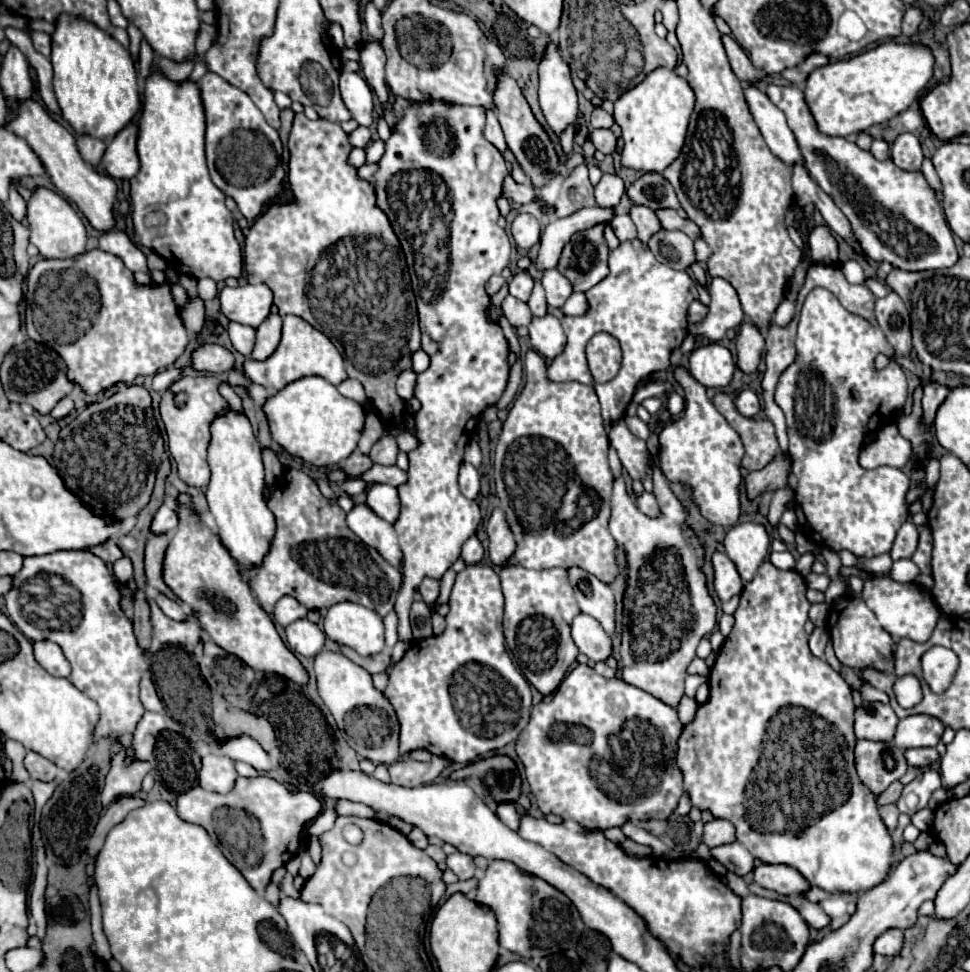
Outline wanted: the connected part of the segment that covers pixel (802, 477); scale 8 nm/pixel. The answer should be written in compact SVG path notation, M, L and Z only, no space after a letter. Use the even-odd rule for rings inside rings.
M812 289L800 311L798 335L796 335L796 361L782 373L776 385L776 405L786 415L792 473L798 479L794 512L800 531L814 543L832 551L848 549L856 557L876 557L890 553L898 521L898 469L876 467L862 469L858 465L858 453L866 431L874 431L892 419L892 411L900 409L908 395L904 371L894 361L894 349L886 341L884 333L870 321L848 313L840 301L828 289ZM884 353L890 357L886 369L874 369L874 357Z

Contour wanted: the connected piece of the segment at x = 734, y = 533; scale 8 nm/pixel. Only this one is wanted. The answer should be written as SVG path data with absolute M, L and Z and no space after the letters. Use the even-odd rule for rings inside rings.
M740 523L726 533L726 555L736 563L742 581L750 581L770 549L770 537L760 523Z

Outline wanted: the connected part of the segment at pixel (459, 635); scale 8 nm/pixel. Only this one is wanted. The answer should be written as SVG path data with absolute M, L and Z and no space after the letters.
M468 565L456 575L456 583L450 595L450 613L446 615L446 629L438 637L412 641L402 661L398 661L388 673L388 685L384 689L386 699L392 703L400 725L400 751L426 749L434 755L448 757L454 763L472 763L480 755L502 749L518 739L520 731L530 719L532 693L530 683L512 663L504 643L504 597L500 589L500 577L492 567Z

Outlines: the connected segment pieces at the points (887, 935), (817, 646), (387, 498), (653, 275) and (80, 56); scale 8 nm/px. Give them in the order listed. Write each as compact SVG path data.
M888 929L874 941L872 949L878 955L894 955L902 947L902 941L904 941L904 935L900 929Z
M816 627L810 635L810 651L816 655L816 657L824 657L824 647L826 643L830 641L830 635L826 629L820 629Z
M374 483L368 487L366 491L368 495L368 507L382 517L384 521L388 521L390 525L394 525L398 521L398 513L400 513L400 501L398 501L398 493L396 487L390 485L382 485L382 483Z
M638 239L624 241L618 249L610 251L608 267L610 275L586 293L588 311L578 317L562 319L568 345L564 353L550 363L548 379L556 383L578 381L594 385L592 375L588 371L584 347L590 341L590 337L598 331L614 335L622 347L622 367L612 381L604 385L594 385L602 405L602 419L606 427L612 427L626 415L626 409L638 389L638 383L656 371L668 369L670 353L676 347L680 347L680 343L688 335L686 313L690 303L698 299L698 291L696 283L686 271L662 265Z
M62 15L52 35L50 61L54 65L54 91L62 119L76 131L76 135L90 135L102 141L112 139L138 113L140 93L134 61L106 31L82 21L80 17Z

